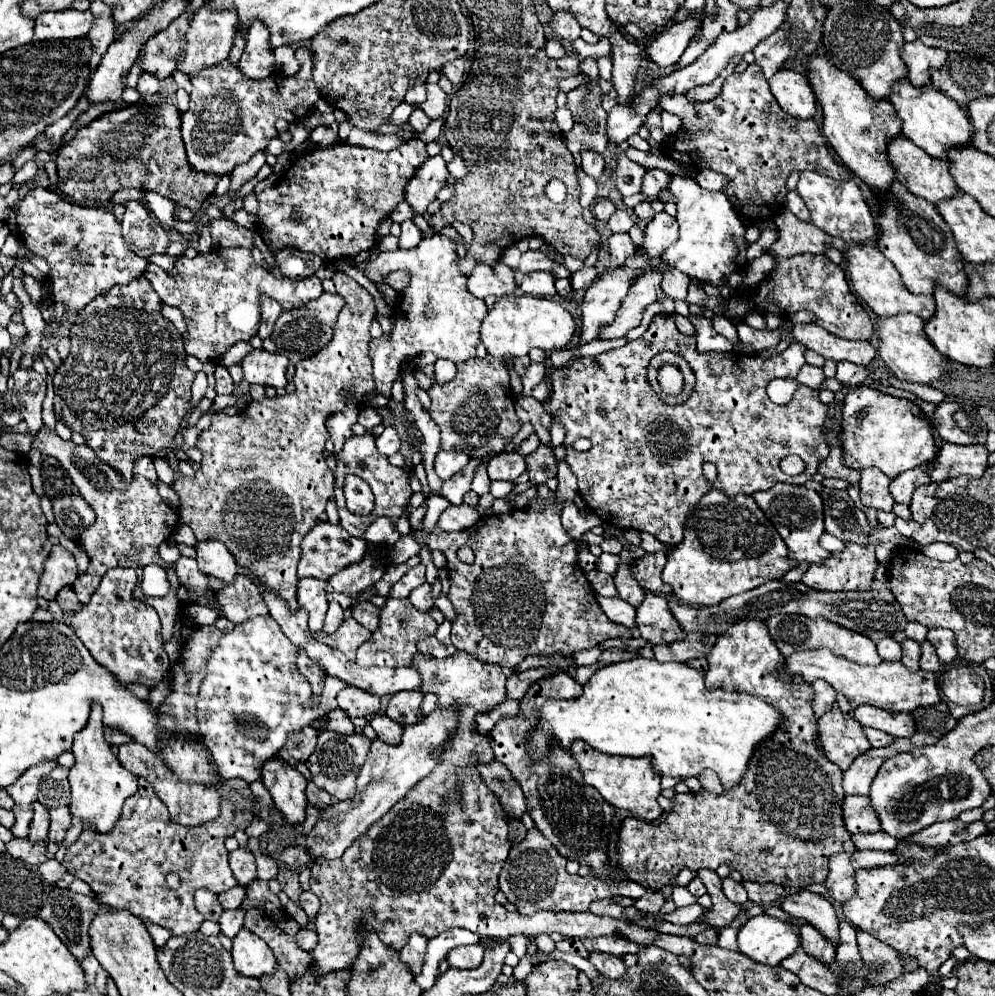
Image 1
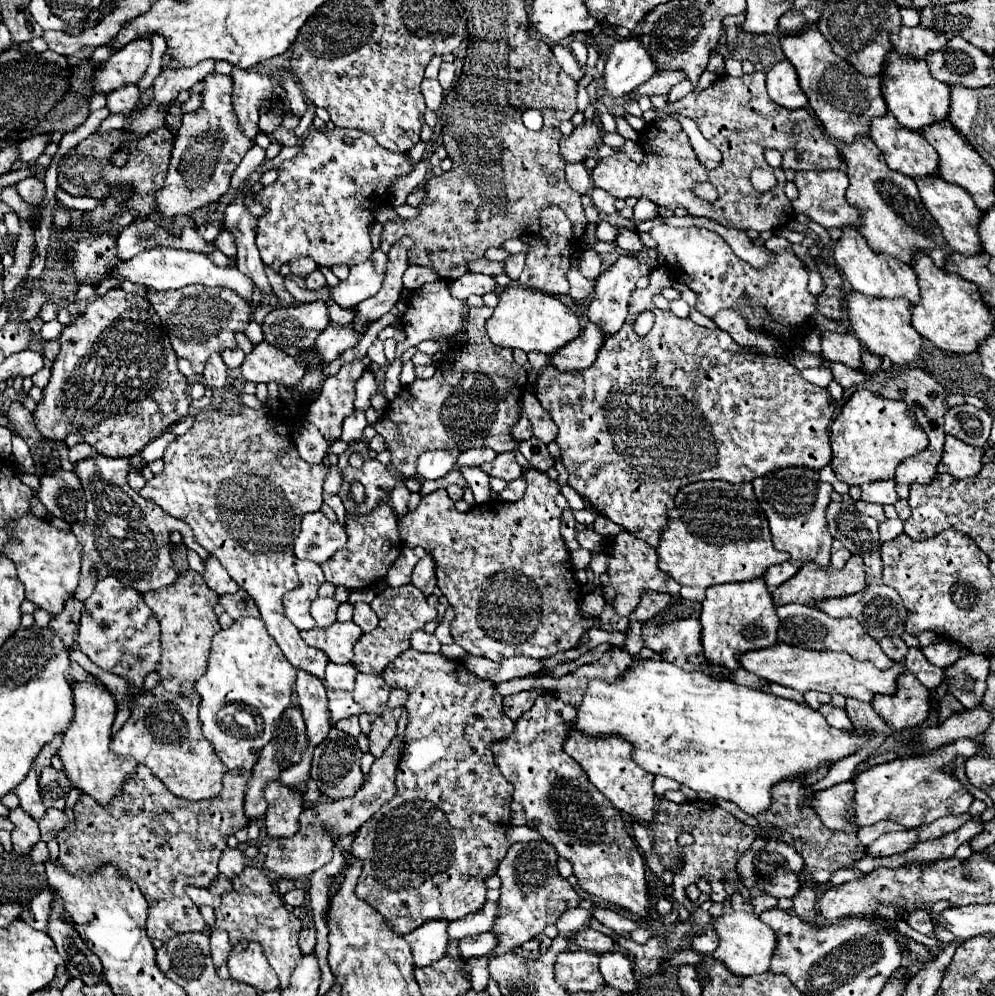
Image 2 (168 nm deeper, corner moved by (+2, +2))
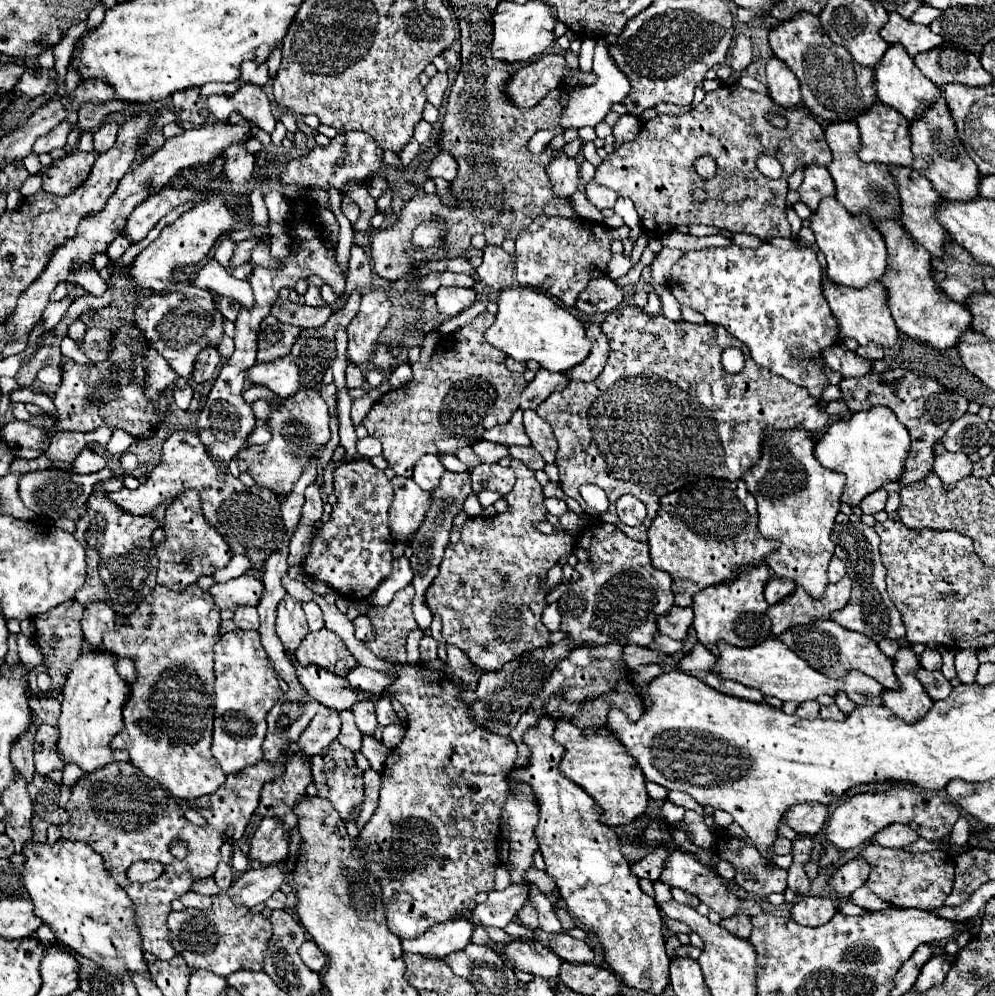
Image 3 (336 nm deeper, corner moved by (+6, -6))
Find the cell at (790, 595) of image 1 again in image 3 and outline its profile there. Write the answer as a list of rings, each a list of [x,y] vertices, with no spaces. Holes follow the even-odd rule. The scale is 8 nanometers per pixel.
[[[851,520],[845,522],[845,524],[835,522],[833,532],[831,532],[831,540],[835,544],[835,556],[839,556],[845,562],[847,574],[855,580],[857,598],[853,596],[853,600],[863,600],[863,606],[849,602],[839,612],[833,612],[831,620],[835,620],[837,624],[841,624],[847,630],[855,630],[855,632],[865,634],[873,642],[881,642],[885,638],[891,638],[891,640],[903,638],[905,626],[901,622],[899,610],[889,600],[887,590],[885,590],[885,566],[883,566],[881,556],[879,556],[879,536],[877,536],[877,532],[869,526],[865,526],[863,522],[851,522]]]

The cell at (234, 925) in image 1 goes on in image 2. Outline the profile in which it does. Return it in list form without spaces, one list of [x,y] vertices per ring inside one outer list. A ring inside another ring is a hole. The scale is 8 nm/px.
[[[215,930],[215,932],[211,934],[211,958],[213,958],[215,972],[217,972],[221,966],[225,966],[229,952],[231,952],[231,944],[229,944],[227,932]]]

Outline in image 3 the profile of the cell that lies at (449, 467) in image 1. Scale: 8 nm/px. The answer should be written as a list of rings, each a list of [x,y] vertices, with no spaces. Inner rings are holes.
[[[427,454],[427,456],[421,456],[413,468],[413,480],[427,492],[433,492],[439,482],[441,482],[441,476],[445,474],[445,466],[441,464],[439,456],[435,454]]]

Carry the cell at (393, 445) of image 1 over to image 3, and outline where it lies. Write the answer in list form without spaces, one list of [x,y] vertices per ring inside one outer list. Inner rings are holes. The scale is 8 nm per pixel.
[[[367,436],[367,438],[363,438],[363,440],[357,442],[357,452],[359,452],[363,458],[369,460],[369,458],[381,454],[381,444],[379,444],[379,440]]]

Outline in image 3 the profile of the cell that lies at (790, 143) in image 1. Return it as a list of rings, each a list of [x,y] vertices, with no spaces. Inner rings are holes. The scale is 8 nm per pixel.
[[[723,84],[717,90],[707,92],[703,102],[691,112],[677,114],[677,116],[657,114],[655,118],[647,120],[633,142],[617,146],[609,154],[609,158],[597,166],[595,182],[615,190],[619,198],[631,198],[635,204],[635,210],[639,212],[641,224],[649,232],[649,236],[663,236],[665,232],[673,230],[677,224],[707,224],[719,230],[725,228],[731,232],[745,232],[761,240],[769,240],[775,236],[791,238],[789,222],[787,222],[787,204],[785,204],[787,178],[795,170],[803,170],[811,164],[819,164],[819,166],[831,164],[831,150],[829,150],[829,144],[825,142],[823,128],[815,120],[815,116],[805,112],[805,108],[783,110],[775,106],[775,102],[769,96],[747,90],[741,84]],[[769,114],[779,114],[787,118],[787,126],[775,128],[767,120]],[[705,154],[717,160],[717,176],[711,180],[703,180],[693,170],[693,160]],[[759,154],[775,156],[783,164],[783,176],[777,180],[759,176],[759,170],[755,166],[755,160]],[[693,188],[703,188],[707,192],[705,204],[693,204],[689,196]]]

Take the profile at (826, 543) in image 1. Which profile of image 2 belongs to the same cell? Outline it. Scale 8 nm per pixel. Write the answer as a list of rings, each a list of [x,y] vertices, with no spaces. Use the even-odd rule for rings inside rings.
[[[833,540],[833,546],[831,546],[831,566],[837,568],[837,570],[843,568],[845,562],[849,560],[849,556],[851,556],[851,552],[839,540]]]

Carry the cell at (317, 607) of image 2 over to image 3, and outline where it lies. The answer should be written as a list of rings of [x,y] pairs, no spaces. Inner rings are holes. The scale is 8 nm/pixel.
[[[305,602],[303,604],[303,612],[307,616],[307,624],[309,624],[309,630],[311,632],[317,632],[321,630],[325,624],[323,624],[323,614],[321,614],[321,608],[315,604],[315,602]]]

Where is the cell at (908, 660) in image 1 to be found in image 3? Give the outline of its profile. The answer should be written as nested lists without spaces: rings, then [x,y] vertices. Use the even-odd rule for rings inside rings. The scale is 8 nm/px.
[[[919,668],[915,676],[933,700],[943,700],[951,694],[951,684],[949,684],[949,680],[945,680],[945,676],[941,672],[929,672],[925,668]]]

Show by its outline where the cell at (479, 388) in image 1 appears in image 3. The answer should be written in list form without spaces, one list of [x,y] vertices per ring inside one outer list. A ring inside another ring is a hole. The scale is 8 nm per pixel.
[[[483,312],[453,334],[441,336],[431,362],[427,366],[415,362],[413,380],[381,396],[363,420],[369,436],[383,444],[383,458],[389,462],[389,468],[393,468],[397,476],[411,478],[415,462],[425,454],[457,454],[461,448],[479,442],[485,430],[509,422],[513,412],[519,408],[519,396],[527,382],[523,374],[509,372],[505,366],[505,354],[497,352],[497,348],[485,342],[483,332],[493,324],[493,320],[493,314]]]

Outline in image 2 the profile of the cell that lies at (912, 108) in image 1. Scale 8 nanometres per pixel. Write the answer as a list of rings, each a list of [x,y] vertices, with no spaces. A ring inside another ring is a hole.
[[[895,48],[885,58],[885,68],[881,74],[881,92],[887,102],[889,112],[897,118],[899,124],[921,132],[923,126],[945,120],[949,112],[949,86],[935,80],[929,74],[925,60],[915,60],[913,56],[903,56]]]

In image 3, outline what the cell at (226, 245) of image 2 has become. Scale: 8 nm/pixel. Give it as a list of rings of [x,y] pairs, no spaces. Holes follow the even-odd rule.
[[[249,238],[249,240],[243,240],[243,242],[237,242],[235,252],[233,252],[233,256],[231,256],[231,264],[233,264],[233,266],[235,266],[235,264],[239,266],[239,264],[243,264],[243,262],[249,262],[253,246],[255,246],[255,238]]]

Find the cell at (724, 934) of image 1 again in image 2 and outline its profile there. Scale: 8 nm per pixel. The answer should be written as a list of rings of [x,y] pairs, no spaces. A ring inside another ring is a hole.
[[[711,926],[705,928],[699,936],[693,936],[693,950],[709,954],[715,948],[717,948],[717,934],[715,934],[715,930]]]

